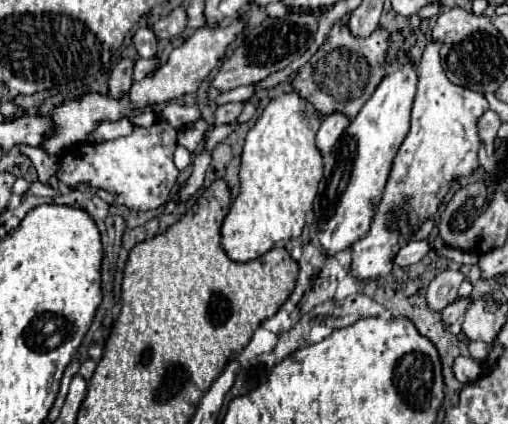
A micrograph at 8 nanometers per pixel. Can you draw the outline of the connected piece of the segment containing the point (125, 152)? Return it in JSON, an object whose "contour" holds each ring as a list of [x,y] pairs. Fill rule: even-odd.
{"contour":[[[159,119],[153,127],[145,129],[145,127],[135,127],[135,131],[129,137],[119,137],[113,141],[103,141],[103,143],[83,143],[77,145],[73,149],[69,149],[65,155],[61,155],[59,159],[59,169],[57,169],[57,179],[63,181],[69,187],[75,187],[79,183],[85,183],[89,187],[95,189],[105,189],[111,195],[119,197],[115,199],[117,205],[125,205],[129,209],[135,211],[149,211],[149,209],[157,209],[161,205],[165,205],[169,201],[171,189],[177,183],[177,167],[173,165],[173,153],[177,147],[177,129],[173,129],[167,121]]]}

